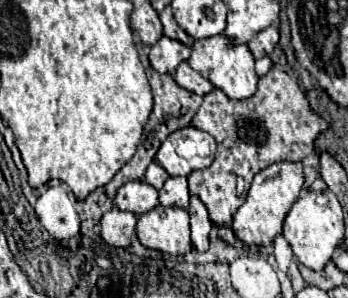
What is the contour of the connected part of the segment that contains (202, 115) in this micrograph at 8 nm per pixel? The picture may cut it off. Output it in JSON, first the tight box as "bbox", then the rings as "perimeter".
{"bbox":[188,66,328,226],"perimeter":[[[272,66],[270,72],[258,80],[256,94],[246,100],[232,100],[218,88],[208,92],[192,118],[192,126],[212,134],[218,142],[218,150],[208,168],[194,170],[188,176],[190,194],[196,194],[206,204],[214,224],[230,226],[234,212],[246,200],[252,176],[274,162],[306,158],[314,152],[314,140],[328,128],[328,122],[310,110],[296,80],[278,66]]]}

